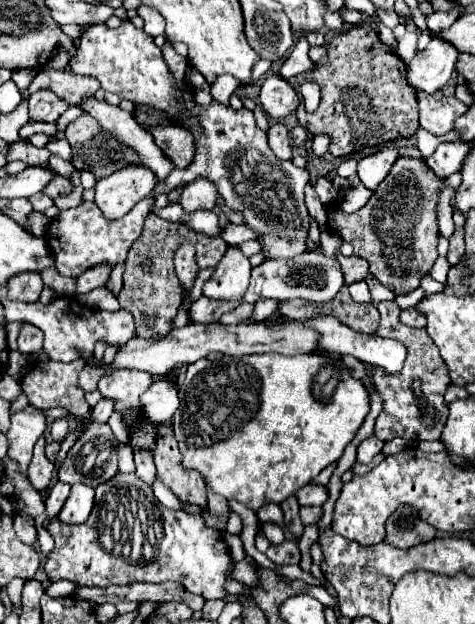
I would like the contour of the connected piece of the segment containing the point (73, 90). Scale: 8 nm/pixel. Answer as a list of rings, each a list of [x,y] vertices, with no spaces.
[[[44,68],[32,80],[28,88],[28,96],[32,96],[30,92],[36,92],[38,88],[54,90],[62,100],[68,100],[68,104],[80,104],[80,100],[84,100],[84,96],[92,96],[100,88],[100,84],[96,78],[78,76],[70,70],[56,72],[56,70]]]

